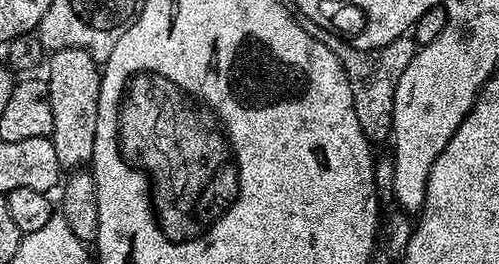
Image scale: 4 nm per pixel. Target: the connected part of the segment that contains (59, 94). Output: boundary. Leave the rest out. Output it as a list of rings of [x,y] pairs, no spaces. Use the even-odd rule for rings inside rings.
[[[69,47],[49,56],[50,75],[46,79],[52,101],[52,133],[56,158],[63,169],[82,169],[94,158],[96,117],[100,109],[100,65],[84,49]],[[86,163],[86,164],[85,164]]]

